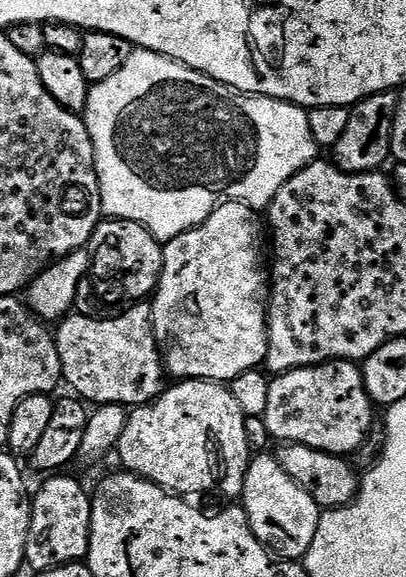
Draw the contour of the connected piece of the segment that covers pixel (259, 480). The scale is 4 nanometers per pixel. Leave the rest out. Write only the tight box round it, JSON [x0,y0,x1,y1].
[241,451,320,558]

